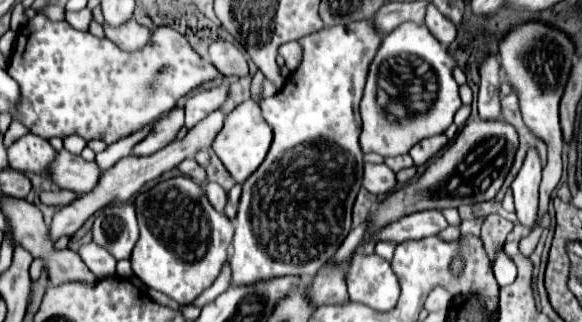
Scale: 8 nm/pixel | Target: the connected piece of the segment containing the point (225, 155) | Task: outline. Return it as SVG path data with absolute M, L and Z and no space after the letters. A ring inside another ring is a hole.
M247 100L243 104L239 104L227 118L225 124L221 128L221 132L217 134L217 138L213 140L213 150L219 156L219 160L223 162L223 166L227 168L227 172L233 176L235 182L243 184L257 168L259 164L265 160L267 150L271 146L271 128L265 122L265 118L261 116L261 108L257 102Z

